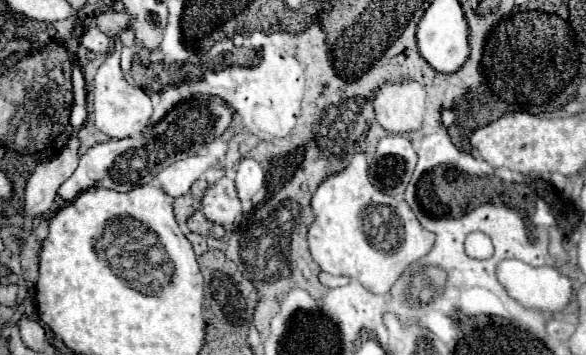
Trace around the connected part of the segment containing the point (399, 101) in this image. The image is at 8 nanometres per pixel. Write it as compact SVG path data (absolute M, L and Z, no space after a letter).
M414 80L384 84L374 96L378 124L390 134L408 134L418 130L426 122L426 94L428 98L428 92L424 92L424 88Z

